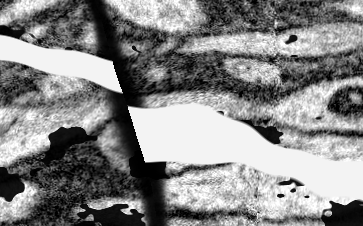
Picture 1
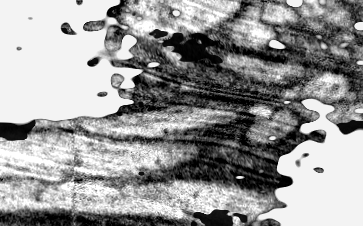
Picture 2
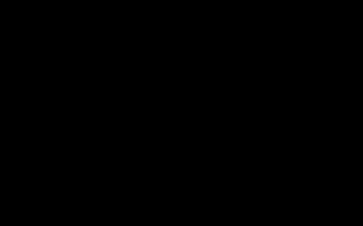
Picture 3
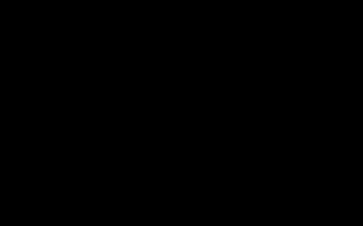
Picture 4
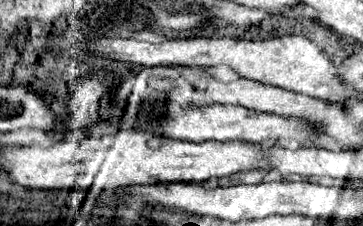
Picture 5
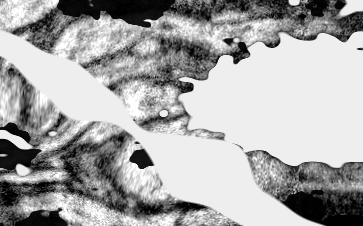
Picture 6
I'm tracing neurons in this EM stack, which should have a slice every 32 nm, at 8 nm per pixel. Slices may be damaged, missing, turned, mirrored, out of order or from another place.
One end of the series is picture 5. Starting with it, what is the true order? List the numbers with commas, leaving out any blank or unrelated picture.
5, 6, 1, 2

